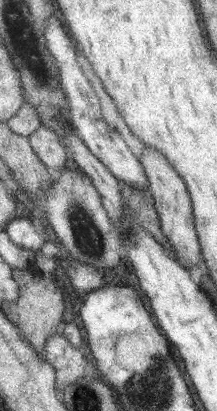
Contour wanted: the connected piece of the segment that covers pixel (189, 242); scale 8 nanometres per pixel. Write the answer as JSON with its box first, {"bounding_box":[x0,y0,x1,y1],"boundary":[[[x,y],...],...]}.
{"bounding_box":[139,147,199,271],"boundary":[[[145,147],[141,157],[139,157],[141,165],[143,165],[143,171],[147,175],[147,183],[149,183],[149,193],[151,193],[151,199],[153,199],[153,205],[155,205],[155,213],[159,215],[159,227],[165,235],[165,239],[169,241],[169,245],[173,247],[173,259],[185,267],[187,271],[191,271],[191,267],[197,265],[199,261],[199,237],[195,237],[195,231],[193,231],[193,221],[195,217],[191,217],[191,209],[189,207],[189,199],[187,197],[187,185],[185,181],[181,179],[181,175],[169,165],[169,161],[157,151],[157,149],[151,149],[151,147]]]}

